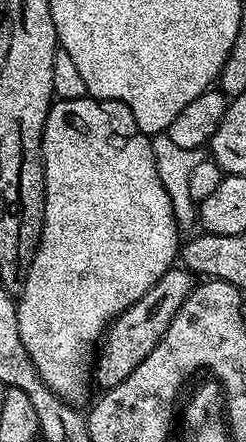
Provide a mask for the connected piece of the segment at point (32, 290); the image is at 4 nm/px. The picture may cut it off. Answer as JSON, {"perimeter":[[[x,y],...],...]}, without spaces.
{"perimeter":[[[93,97],[58,99],[50,105],[50,112],[46,115],[42,130],[42,175],[46,179],[42,236],[38,242],[36,257],[28,269],[28,281],[16,299],[20,341],[24,341],[24,349],[32,365],[36,365],[36,373],[40,373],[46,384],[71,405],[81,404],[81,399],[86,395],[86,382],[89,384],[92,379],[92,360],[96,355],[96,344],[106,334],[107,327],[114,322],[117,315],[124,313],[124,309],[136,305],[136,301],[140,301],[140,297],[144,297],[144,293],[148,293],[148,289],[152,289],[152,285],[156,285],[156,281],[160,281],[160,277],[164,277],[164,273],[175,266],[180,255],[180,232],[176,217],[172,213],[172,201],[168,201],[168,192],[160,182],[160,173],[156,173],[156,157],[152,157],[150,139],[141,133],[121,135],[114,128],[109,113],[102,107],[105,106]]]}

